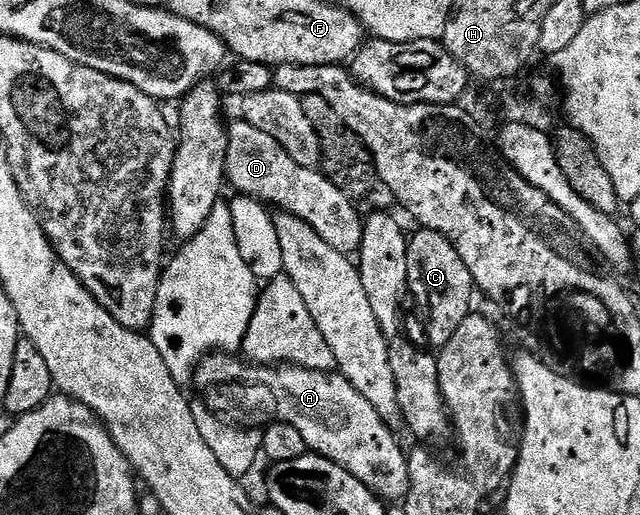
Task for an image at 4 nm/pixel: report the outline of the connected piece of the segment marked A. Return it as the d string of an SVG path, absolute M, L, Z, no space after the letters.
M210 353L198 362L191 383L197 386L201 394L198 396L210 411L233 425L268 425L274 421L295 425L312 454L330 459L347 469L347 473L359 477L378 499L404 499L409 485L406 452L401 452L393 436L394 428L384 423L371 401L355 385L333 371L312 371L292 365L276 367L237 357L233 353Z

